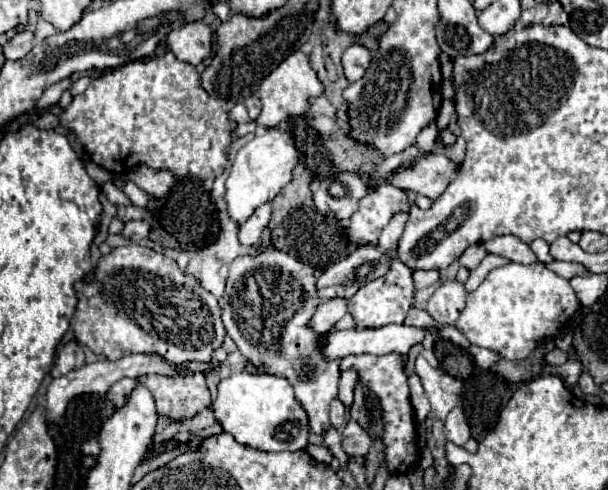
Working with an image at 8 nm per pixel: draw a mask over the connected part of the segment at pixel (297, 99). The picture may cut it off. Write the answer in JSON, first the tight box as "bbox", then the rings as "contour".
{"bbox":[255,51,325,129],"contour":[[[295,51],[273,73],[269,73],[263,79],[263,83],[259,87],[263,109],[255,121],[257,121],[257,125],[269,129],[269,127],[277,127],[281,123],[289,123],[293,117],[309,117],[309,101],[323,93],[325,93],[325,87],[319,81],[317,73],[311,69],[305,53]]]}

